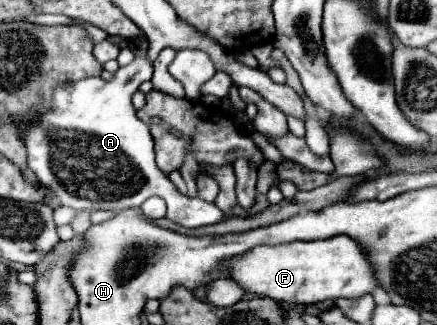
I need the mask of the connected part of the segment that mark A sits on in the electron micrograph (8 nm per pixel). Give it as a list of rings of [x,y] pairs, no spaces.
[[[130,42],[132,52],[136,54],[134,62],[120,68],[112,80],[102,78],[84,78],[72,84],[62,84],[54,90],[54,108],[44,114],[26,130],[26,148],[28,148],[28,166],[38,176],[38,180],[50,186],[60,204],[74,210],[114,210],[122,212],[128,208],[138,208],[144,200],[160,196],[168,206],[168,218],[186,228],[200,228],[224,220],[224,212],[216,204],[208,204],[200,198],[182,196],[168,176],[154,162],[154,140],[148,132],[148,126],[136,116],[132,106],[132,96],[144,80],[152,78],[152,64],[146,58],[148,42]]]

